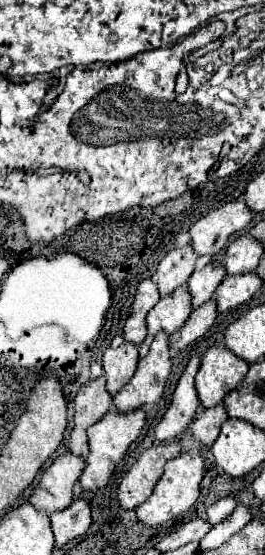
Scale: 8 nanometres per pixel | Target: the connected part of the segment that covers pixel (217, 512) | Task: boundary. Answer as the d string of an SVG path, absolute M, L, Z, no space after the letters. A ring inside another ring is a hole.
M227 495L227 497L219 499L217 503L213 503L207 509L207 519L213 521L213 523L221 523L221 519L225 519L227 515L231 515L235 507L237 507L237 499L233 495Z

